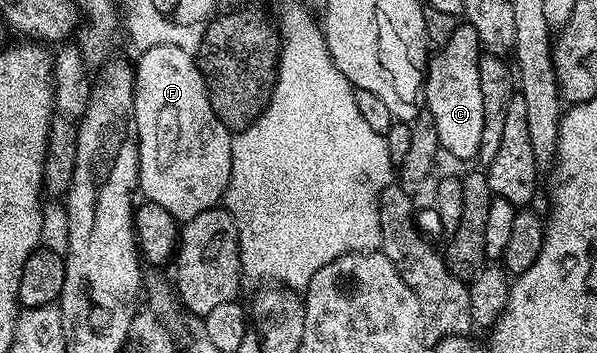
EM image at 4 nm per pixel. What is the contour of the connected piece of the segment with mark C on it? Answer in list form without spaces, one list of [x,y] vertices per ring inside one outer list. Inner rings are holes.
[[[463,21],[456,26],[453,37],[449,37],[449,41],[430,56],[425,72],[425,109],[433,113],[440,148],[455,159],[474,160],[481,149],[485,101],[481,101],[480,58],[477,29]]]

